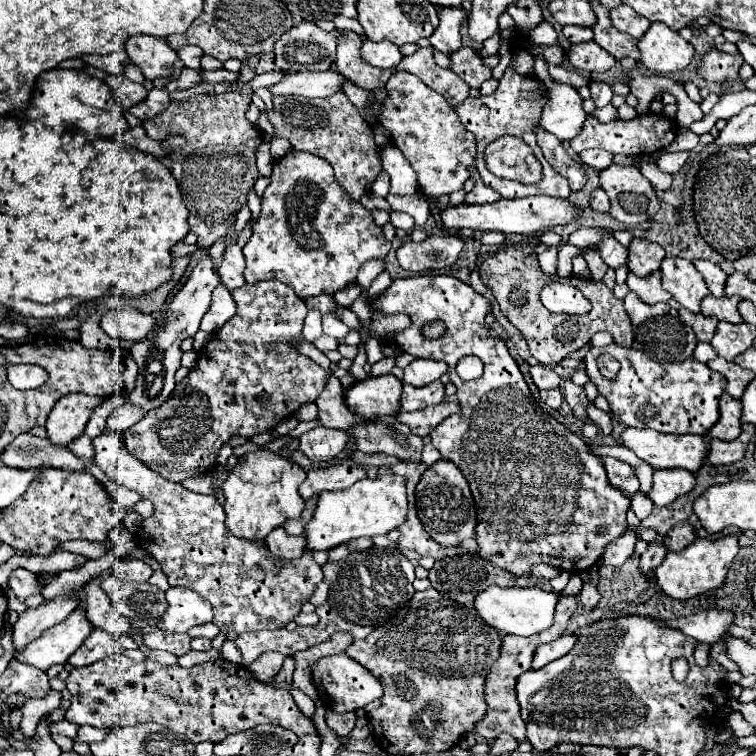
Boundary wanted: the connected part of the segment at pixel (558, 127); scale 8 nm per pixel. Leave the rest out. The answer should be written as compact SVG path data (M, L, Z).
M541 55L534 56L533 69L535 76L541 78L545 86L549 86L549 102L543 108L539 126L545 132L559 138L561 142L571 142L579 134L587 118L587 114L581 108L581 102L583 102L581 96L577 94L575 88L557 84L551 78L545 68L545 59Z

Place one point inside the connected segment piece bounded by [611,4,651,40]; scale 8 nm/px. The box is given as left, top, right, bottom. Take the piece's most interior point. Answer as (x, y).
(624, 18)

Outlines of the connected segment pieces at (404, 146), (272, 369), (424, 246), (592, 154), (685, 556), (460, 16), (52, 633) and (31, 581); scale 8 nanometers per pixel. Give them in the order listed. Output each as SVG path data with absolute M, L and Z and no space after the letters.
M407 72L393 74L385 90L389 90L389 98L379 114L379 124L383 124L383 128L391 134L393 144L417 172L421 194L427 198L439 198L461 190L469 178L467 168L475 162L475 138L459 122L453 106L449 106L441 94L433 92L419 78Z
M283 282L245 284L231 294L237 304L237 314L221 328L221 336L215 336L205 346L201 360L197 360L189 374L175 386L169 400L123 432L127 450L169 482L183 482L185 478L207 474L217 464L217 452L229 438L273 430L281 420L295 414L301 404L313 402L325 388L327 372L293 346L293 342L301 338L303 320L309 312L305 302Z
M431 234L423 242L405 242L397 250L401 268L409 272L433 272L453 266L463 250L459 236L435 236Z
M585 150L585 152L579 152L579 160L595 170L605 170L611 164L613 154L605 150Z
M723 536L717 540L697 538L685 550L665 556L663 564L655 570L657 584L667 596L671 596L675 600L689 600L693 596L719 588L725 582L727 570L729 570L733 558L737 556L737 552L739 552L737 536Z
M449 6L439 12L439 26L431 34L429 42L443 54L451 54L461 48L461 24L469 18L469 12L461 6Z
M77 608L61 624L45 630L41 638L29 642L23 652L15 652L15 660L47 672L53 664L65 664L91 630L93 626L87 620L85 612Z
M15 568L9 576L9 588L15 592L15 596L23 602L31 594L41 594L41 588L37 586L37 578L33 572L25 568Z

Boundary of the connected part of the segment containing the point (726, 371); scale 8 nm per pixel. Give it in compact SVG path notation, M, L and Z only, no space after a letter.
M717 356L715 360L711 360L707 364L711 370L715 372L721 372L725 378L727 378L727 392L733 396L733 398L741 398L745 388L749 386L749 382L755 378L755 374L751 370L745 370L741 366L737 366L735 362L727 362L725 358Z

